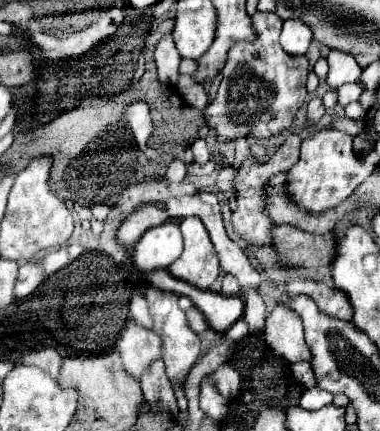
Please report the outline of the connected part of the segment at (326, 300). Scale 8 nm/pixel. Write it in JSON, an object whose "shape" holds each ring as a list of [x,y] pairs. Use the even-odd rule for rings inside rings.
{"shape":[[[290,277],[286,281],[286,289],[292,293],[292,295],[298,295],[298,293],[306,293],[308,297],[314,297],[314,301],[318,301],[318,307],[324,311],[324,313],[330,313],[342,321],[346,319],[352,319],[352,305],[350,305],[350,299],[348,295],[342,291],[342,289],[336,289],[336,287],[330,287],[322,281],[316,281],[316,279],[308,279],[308,277]]]}

